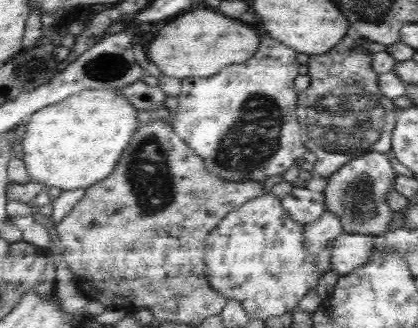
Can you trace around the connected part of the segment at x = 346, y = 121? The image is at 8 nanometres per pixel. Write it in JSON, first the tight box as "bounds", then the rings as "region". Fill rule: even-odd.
{"bounds":[296,32,398,179],"region":[[[350,32],[331,50],[321,55],[309,55],[307,75],[311,79],[310,85],[299,91],[297,98],[296,113],[302,132],[302,142],[306,149],[317,157],[313,175],[325,179],[359,156],[367,153],[387,154],[392,151],[392,131],[396,126],[398,109],[390,98],[380,93],[379,74],[372,71],[372,56],[359,47],[360,39],[361,37]]]}

